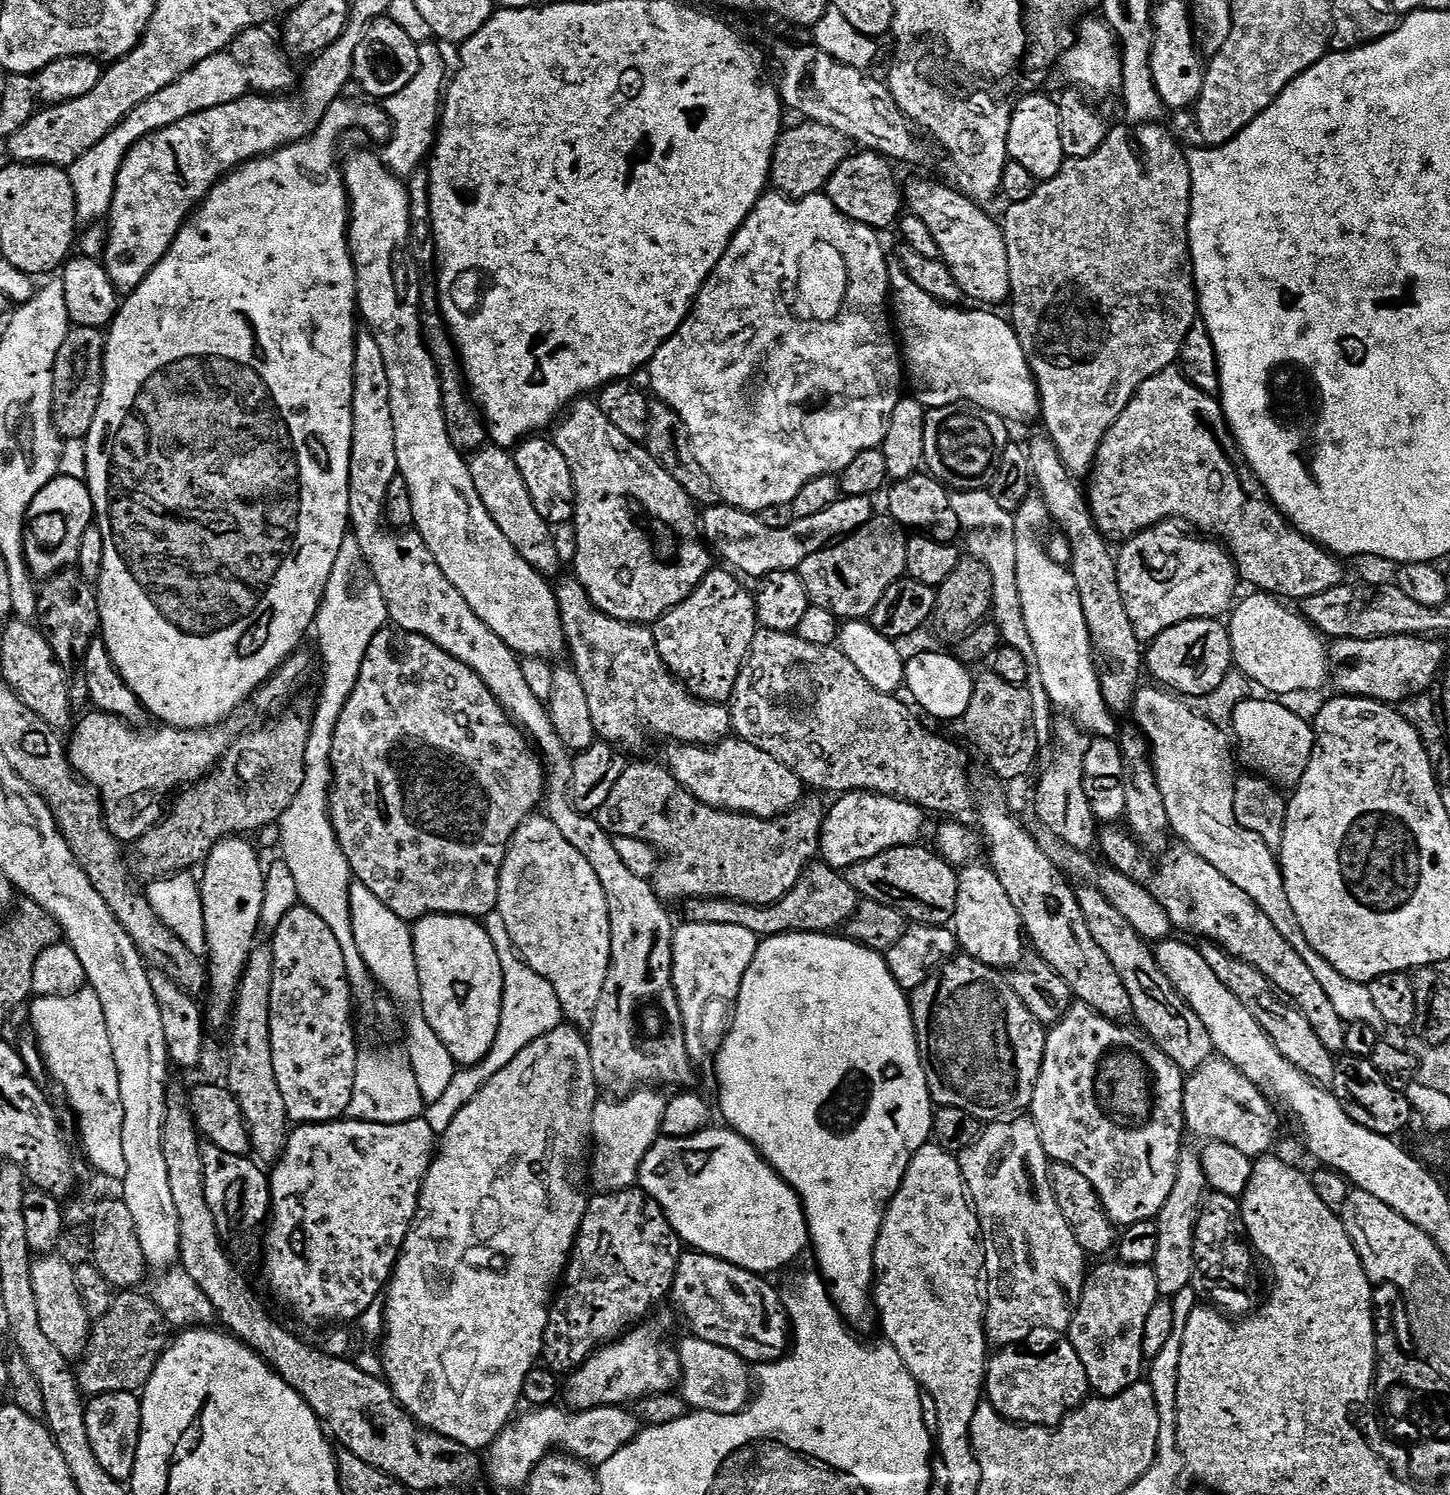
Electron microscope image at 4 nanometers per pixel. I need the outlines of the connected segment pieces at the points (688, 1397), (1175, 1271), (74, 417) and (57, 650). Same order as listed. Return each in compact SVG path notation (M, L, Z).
M687 1339L678 1347L678 1392L689 1409L727 1416L745 1411L754 1392L754 1380L746 1361L722 1346L714 1346L714 1342Z
M1188 1150L1181 1151L1174 1178L1174 1190L1170 1190L1170 1198L1166 1198L1166 1206L1162 1206L1159 1216L1155 1219L1158 1226L1158 1250L1150 1267L1156 1275L1161 1297L1176 1298L1179 1292L1187 1290L1188 1283L1191 1282L1192 1276L1194 1277L1196 1272L1196 1255L1194 1254L1194 1241L1197 1239L1196 1218L1205 1195L1206 1181L1197 1153L1188 1152Z
M73 327L68 333L66 342L58 350L58 358L54 358L54 382L52 383L52 420L64 440L83 440L90 430L90 422L94 422L94 414L101 411L102 397L106 392L106 365L104 363L104 346L106 336L99 328Z
M65 570L47 577L36 593L35 623L48 637L58 662L65 670L72 670L83 660L100 626L100 607L96 601L97 589L80 576L79 571Z

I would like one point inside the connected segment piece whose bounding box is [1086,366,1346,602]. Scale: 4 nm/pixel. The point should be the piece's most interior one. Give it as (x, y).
(1170, 455)

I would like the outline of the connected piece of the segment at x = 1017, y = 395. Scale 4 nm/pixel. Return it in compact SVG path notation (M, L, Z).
M899 262L889 263L888 266L888 286L890 289L890 312L894 317L894 328L898 333L899 343L902 345L902 356L906 361L906 380L912 383L911 395L919 399L925 409L941 408L942 406L950 406L951 404L960 404L967 402L969 405L977 408L985 408L994 414L1004 417L1005 421L1024 420L1027 416L1035 417L1040 410L1040 395L1036 393L1036 380L1032 377L1032 371L1028 366L1028 359L1025 357L1024 351L1021 350L1020 343L1016 337L1016 331L1012 328L1011 323L1007 319L1004 320L1000 316L995 316L992 310L976 310L980 312L963 312L962 309L956 308L960 306L949 306L947 303L930 298L930 294L926 294L926 290L921 290L918 286L914 286L914 282L904 273L904 265Z

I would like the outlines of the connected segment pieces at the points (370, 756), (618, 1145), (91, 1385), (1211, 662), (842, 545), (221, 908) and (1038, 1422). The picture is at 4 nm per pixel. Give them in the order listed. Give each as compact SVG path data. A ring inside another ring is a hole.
M390 631L379 632L370 642L357 685L334 726L332 786L328 798L332 829L336 831L336 838L342 846L342 854L346 854L353 877L364 883L365 890L373 896L376 904L385 904L394 910L394 914L398 914L398 918L405 922L415 922L429 914L483 918L496 911L500 866L508 852L508 843L516 827L537 811L546 792L546 769L541 757L530 747L528 737L504 713L504 707L496 701L494 694L490 694L482 678L470 670L470 666L458 662L458 658L446 654L446 650L434 646L434 642L418 634Z
M632 1090L617 1104L598 1102L593 1106L590 1140L594 1147L590 1152L590 1180L597 1193L620 1192L639 1181L640 1163L661 1135L665 1097L656 1092L659 1091Z
M136 1290L121 1291L117 1295L120 1297L116 1301L113 1299L103 1309L104 1316L97 1320L95 1317L82 1357L84 1365L78 1368L80 1391L85 1397L112 1391L139 1393L146 1386L154 1366L169 1343L170 1328L164 1315L147 1295L139 1296L138 1293Z
M1219 619L1180 620L1174 626L1162 630L1146 648L1146 672L1153 676L1157 685L1187 698L1194 695L1206 695L1221 684L1228 672L1233 671L1232 647L1227 627Z
M887 514L873 515L872 520L862 525L857 532L829 544L828 547L818 550L814 554L810 554L810 558L806 558L806 562L800 564L798 571L802 578L802 586L806 586L809 601L817 608L830 610L844 622L864 620L871 617L872 611L883 594L886 593L887 588L907 573L907 545L908 536L900 523Z
M239 835L229 836L225 840L217 841L208 854L208 859L202 865L204 880L200 884L200 897L202 898L202 910L204 911L204 933L206 934L206 992L212 995L212 1009L207 1009L206 1020L209 1025L223 1029L229 1023L230 1013L236 998L236 987L244 973L246 962L250 958L254 947L252 939L256 931L261 931L260 915L264 905L264 881L266 868L260 865L260 856L252 849L248 838Z
M1052 1334L1045 1344L1036 1344L1032 1349L1020 1348L1024 1346L1004 1346L1000 1352L991 1357L984 1374L984 1392L987 1403L994 1406L998 1415L1013 1424L1021 1426L1035 1426L1046 1428L1055 1426L1074 1408L1080 1407L1089 1399L1090 1389L1086 1378L1086 1366L1078 1358L1078 1350L1069 1342L1067 1335Z

